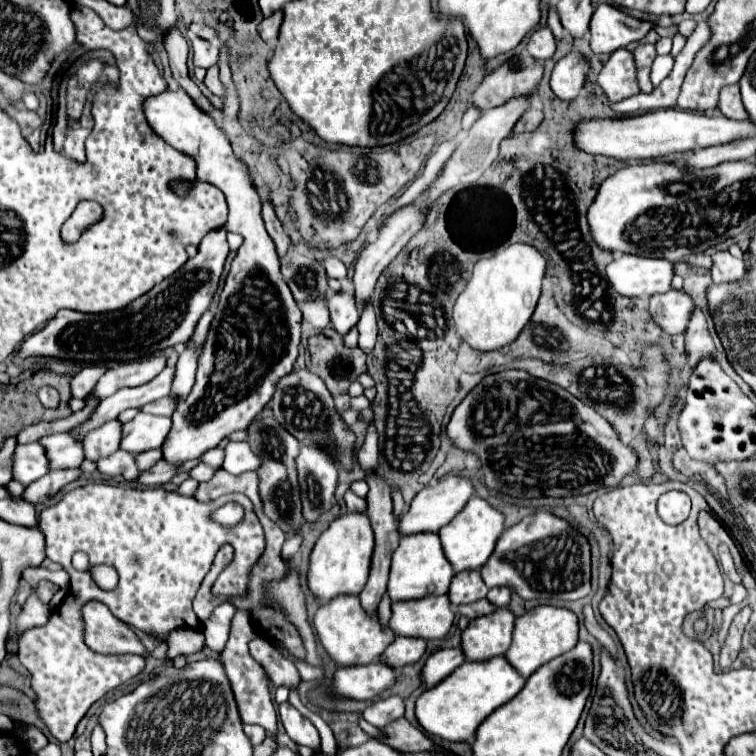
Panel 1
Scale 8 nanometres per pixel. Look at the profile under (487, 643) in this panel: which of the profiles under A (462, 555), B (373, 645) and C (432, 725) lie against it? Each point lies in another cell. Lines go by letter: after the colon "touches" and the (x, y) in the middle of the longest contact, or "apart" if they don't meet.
A: apart
B: apart
C: touches (485, 659)

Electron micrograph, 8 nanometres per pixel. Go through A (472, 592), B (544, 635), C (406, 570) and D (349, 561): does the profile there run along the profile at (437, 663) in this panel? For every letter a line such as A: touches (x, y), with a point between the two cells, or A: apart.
A: apart
B: apart
C: apart
D: apart

